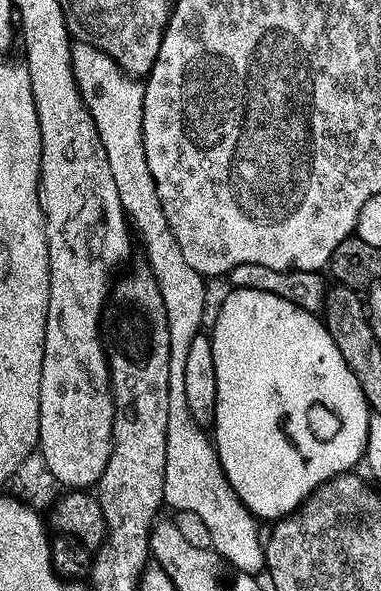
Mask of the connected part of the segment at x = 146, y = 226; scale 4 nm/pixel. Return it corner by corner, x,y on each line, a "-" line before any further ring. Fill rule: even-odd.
79,42
71,48
71,73
74,76
75,84
79,90
80,95
83,97
83,103
86,105
87,113
91,116
95,123
96,130
99,132
99,140
103,146
103,151
107,153
107,165
109,170
114,176
114,181
117,185
118,198
121,200
122,208
127,215
130,227
139,234
141,238
141,244
143,246
143,252
145,257
145,263
149,271
151,271
151,277
157,282
157,290
161,290
161,302
165,306
165,318
167,319
167,326
169,328
169,430
165,430
165,490
163,491
164,505
175,512
188,512
189,514
197,514
204,520
205,526
209,529
209,538
211,539
211,547
214,548
217,554
221,554
227,561
233,566
237,566
237,570
242,572
250,572
252,574
258,574
264,571
265,568
265,544
261,539
259,540
259,527
261,527
260,521
250,512
245,505
243,505
237,498
237,494
233,490
233,486
229,486
229,482
225,478
223,473
223,467
219,461
219,456
215,452
215,445
212,437
207,436
205,433
204,425
196,421
189,412
189,405
185,398
185,360
188,357
189,346
192,345
192,341
195,335
201,332
203,328
203,311
207,308
207,288
205,285
205,278
197,270
193,270
193,266
189,266
189,262
185,262
185,258
181,254
181,248
177,246
177,242
173,238
172,231
169,230
168,220
165,218
164,211
161,210
160,200
157,198
155,183
152,180
152,175
149,174
148,163
143,158
143,84
138,79
132,78
111,59
110,56
105,55
104,52
94,48
92,44
86,42

